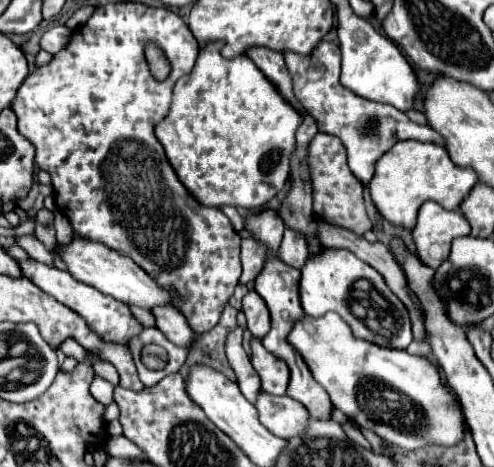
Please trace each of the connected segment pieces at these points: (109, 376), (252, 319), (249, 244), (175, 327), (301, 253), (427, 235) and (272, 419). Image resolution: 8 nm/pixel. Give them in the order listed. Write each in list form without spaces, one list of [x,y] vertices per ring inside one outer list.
[[[96,362],[96,364],[94,364],[94,372],[96,372],[100,378],[108,380],[112,386],[118,386],[118,372],[114,370],[114,366],[110,366],[110,362]]]
[[[250,290],[242,298],[242,312],[246,316],[248,330],[252,332],[252,336],[264,338],[270,330],[270,314],[266,302],[262,302],[262,298],[254,290]]]
[[[242,238],[242,252],[240,252],[240,258],[242,258],[240,282],[242,284],[248,284],[258,276],[258,272],[264,266],[262,256],[266,256],[266,254],[264,254],[262,246],[258,246],[258,242],[254,242],[252,238]]]
[[[162,306],[162,308],[154,308],[152,314],[156,316],[156,326],[158,330],[176,346],[194,346],[196,334],[194,330],[190,330],[186,318],[172,306]]]
[[[290,228],[284,230],[284,240],[278,250],[278,258],[282,258],[286,264],[294,268],[302,268],[302,264],[308,258],[308,242],[304,234],[298,234]]]
[[[424,202],[418,210],[418,222],[412,230],[412,240],[416,244],[416,256],[430,268],[438,268],[450,254],[450,242],[458,236],[468,236],[470,234],[470,224],[464,220],[462,214],[458,214],[456,210],[448,212],[442,206],[438,206],[436,202]]]
[[[260,394],[256,402],[262,424],[280,438],[302,436],[310,422],[310,412],[298,400],[290,396]]]

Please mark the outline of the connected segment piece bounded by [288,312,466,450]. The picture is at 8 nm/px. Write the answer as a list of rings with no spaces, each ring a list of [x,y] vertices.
[[[334,312],[320,318],[304,316],[294,324],[288,342],[302,354],[314,380],[328,392],[334,408],[354,420],[358,428],[372,430],[382,440],[404,450],[456,446],[462,442],[466,422],[460,402],[444,386],[434,360],[354,338],[350,326]]]

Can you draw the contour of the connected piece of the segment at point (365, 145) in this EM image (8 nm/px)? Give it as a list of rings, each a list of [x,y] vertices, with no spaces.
[[[318,42],[318,46],[308,54],[284,54],[286,66],[292,76],[294,84],[294,96],[302,104],[302,108],[316,120],[320,132],[334,134],[342,140],[348,152],[348,166],[354,172],[354,176],[368,184],[374,174],[374,162],[390,150],[398,140],[422,140],[422,142],[436,142],[444,144],[444,138],[432,130],[430,126],[422,126],[412,122],[404,112],[396,110],[394,106],[378,104],[366,98],[356,96],[354,92],[346,90],[340,84],[340,50],[334,42]]]

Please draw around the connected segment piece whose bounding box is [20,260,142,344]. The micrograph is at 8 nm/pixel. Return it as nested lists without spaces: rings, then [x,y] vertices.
[[[36,260],[20,262],[20,268],[22,268],[22,274],[26,278],[30,278],[40,290],[54,296],[58,302],[62,302],[64,306],[68,306],[70,310],[80,314],[86,320],[86,324],[90,326],[90,330],[94,330],[102,340],[126,344],[126,342],[130,342],[130,338],[134,338],[134,334],[138,334],[138,330],[142,330],[142,324],[132,316],[132,312],[126,304],[122,304],[114,298],[106,298],[104,294],[98,294],[98,290],[94,290],[92,286],[86,286],[84,282],[76,282],[68,270],[58,270],[56,266],[46,266]]]

